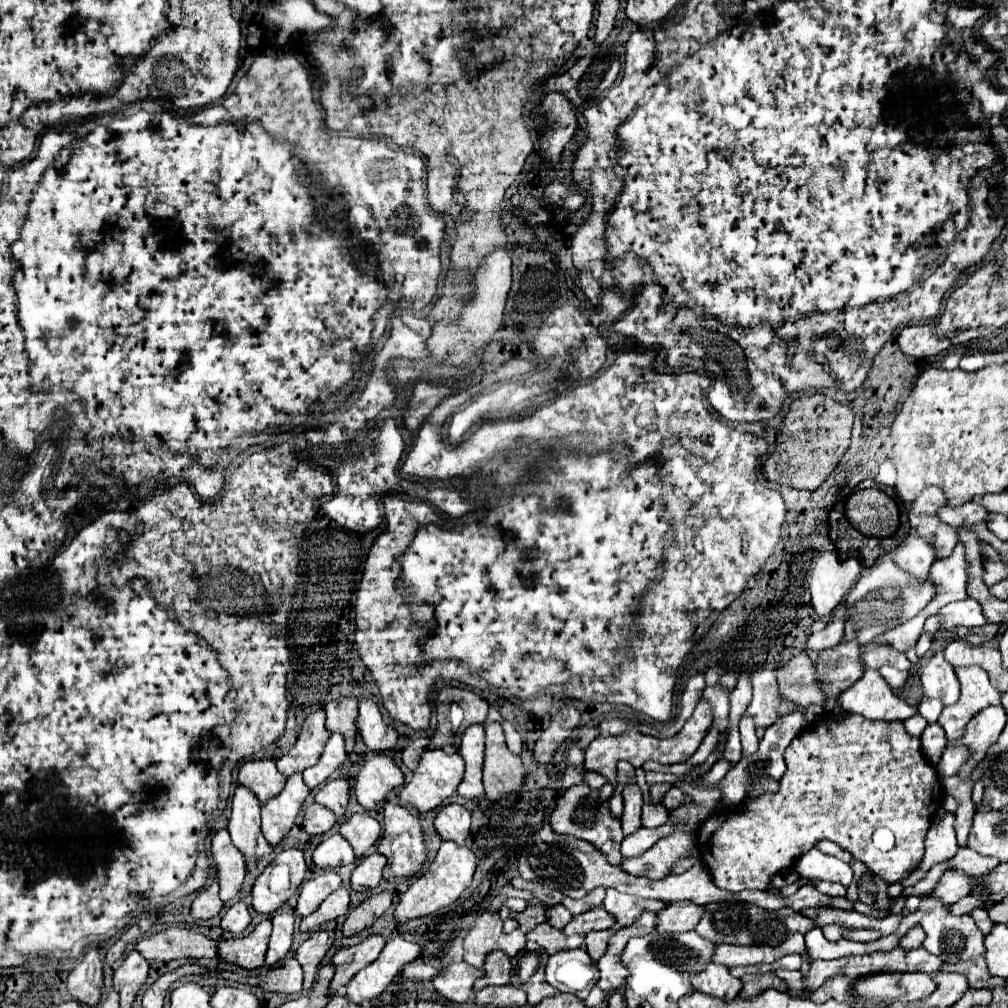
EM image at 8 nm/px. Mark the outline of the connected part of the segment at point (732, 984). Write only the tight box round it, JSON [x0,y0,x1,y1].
[691,964,743,998]

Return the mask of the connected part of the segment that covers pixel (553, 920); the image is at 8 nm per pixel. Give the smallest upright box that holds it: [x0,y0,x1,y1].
[545,904,573,930]

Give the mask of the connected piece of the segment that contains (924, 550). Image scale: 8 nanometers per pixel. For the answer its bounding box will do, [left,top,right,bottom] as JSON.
[891,534,935,582]

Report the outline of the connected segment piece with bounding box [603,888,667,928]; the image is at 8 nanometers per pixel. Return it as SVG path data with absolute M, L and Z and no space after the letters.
M613 888L607 890L607 896L605 896L605 902L603 902L603 908L609 912L609 914L615 914L617 918L617 928L623 928L623 926L631 926L631 922L641 914L641 912L647 912L647 910L661 910L665 908L667 904L659 902L659 900L643 900L639 896L631 896L631 894L621 894Z

